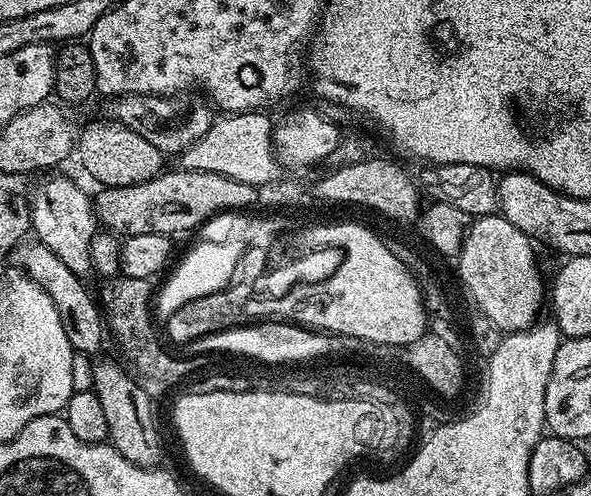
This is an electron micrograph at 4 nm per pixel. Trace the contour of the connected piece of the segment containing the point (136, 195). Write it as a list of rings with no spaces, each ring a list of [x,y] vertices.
[[[168,169],[148,182],[132,186],[109,186],[100,189],[93,198],[96,219],[115,236],[145,236],[146,234],[187,234],[198,231],[215,214],[227,211],[250,211],[260,191],[241,180],[221,176],[217,172]]]

